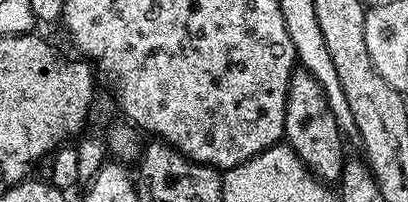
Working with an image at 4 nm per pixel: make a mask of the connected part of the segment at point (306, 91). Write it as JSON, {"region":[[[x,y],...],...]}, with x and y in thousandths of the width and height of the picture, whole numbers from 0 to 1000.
{"region":[[[740,337],[721,342],[703,455],[696,698],[779,891],[797,911],[833,906],[850,777],[850,703],[831,614],[821,614],[821,554],[811,554],[811,515],[801,515],[801,475],[792,465],[782,396]]]}

